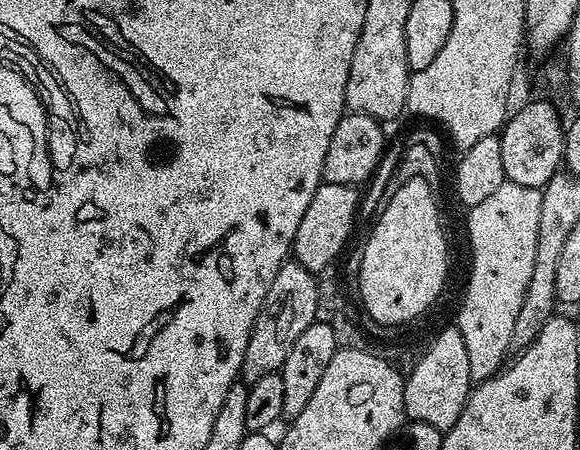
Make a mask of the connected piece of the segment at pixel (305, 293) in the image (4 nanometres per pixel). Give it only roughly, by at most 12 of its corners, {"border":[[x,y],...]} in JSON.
{"border":[[279,267],[247,339],[239,374],[281,370],[317,320],[318,278]]}

